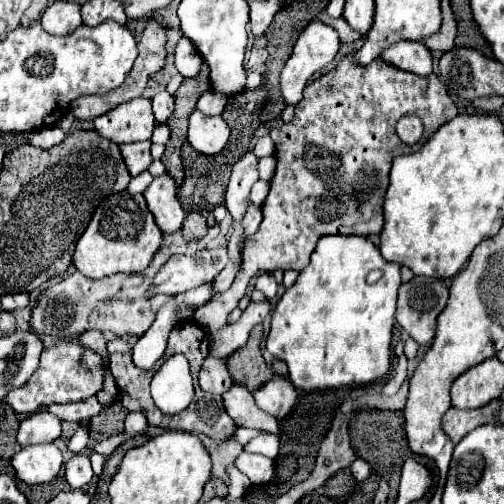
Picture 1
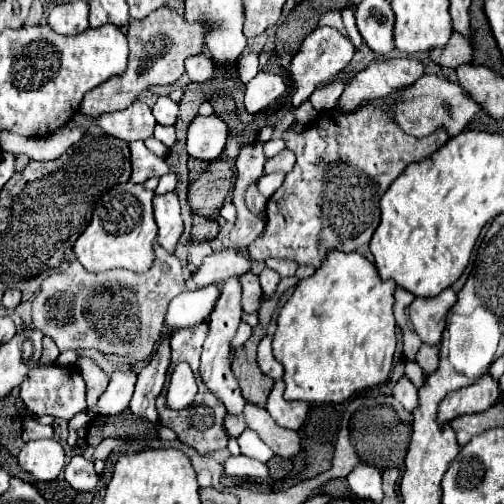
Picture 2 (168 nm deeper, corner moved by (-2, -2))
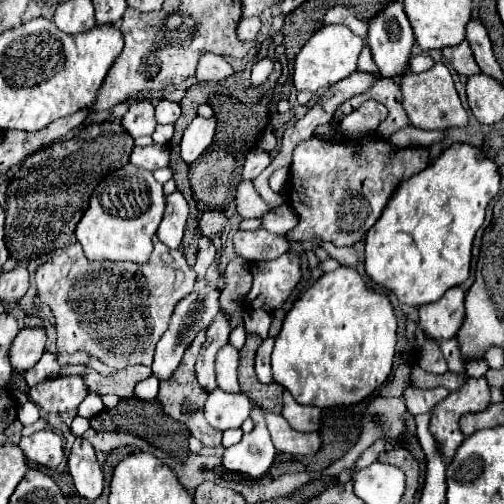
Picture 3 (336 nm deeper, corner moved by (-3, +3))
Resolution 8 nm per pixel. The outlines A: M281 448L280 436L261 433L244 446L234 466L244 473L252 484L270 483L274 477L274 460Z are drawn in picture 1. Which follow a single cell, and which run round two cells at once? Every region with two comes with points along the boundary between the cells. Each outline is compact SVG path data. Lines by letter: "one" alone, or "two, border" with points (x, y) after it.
A: two, border (243, 450), (259, 454), (274, 459)

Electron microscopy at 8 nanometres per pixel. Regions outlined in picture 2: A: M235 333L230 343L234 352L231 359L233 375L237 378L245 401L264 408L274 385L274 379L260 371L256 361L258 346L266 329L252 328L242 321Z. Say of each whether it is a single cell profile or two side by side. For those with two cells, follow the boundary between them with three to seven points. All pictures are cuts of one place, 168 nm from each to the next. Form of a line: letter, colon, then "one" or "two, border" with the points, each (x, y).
A: two, border (254, 328), (246, 341), (233, 350)

